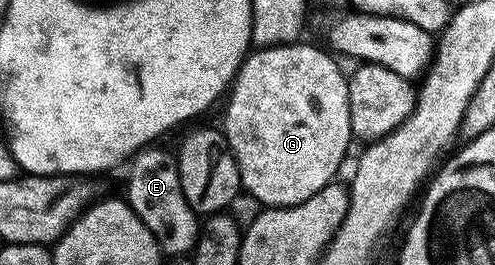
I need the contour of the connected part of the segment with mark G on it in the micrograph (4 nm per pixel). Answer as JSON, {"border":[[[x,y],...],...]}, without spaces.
{"border":[[[303,43],[276,44],[250,51],[227,92],[229,105],[225,108],[223,135],[237,159],[242,189],[246,193],[249,191],[261,206],[286,208],[288,204],[311,198],[311,194],[334,183],[336,176],[333,175],[340,170],[353,136],[346,73],[341,73],[340,66],[324,47]]]}

